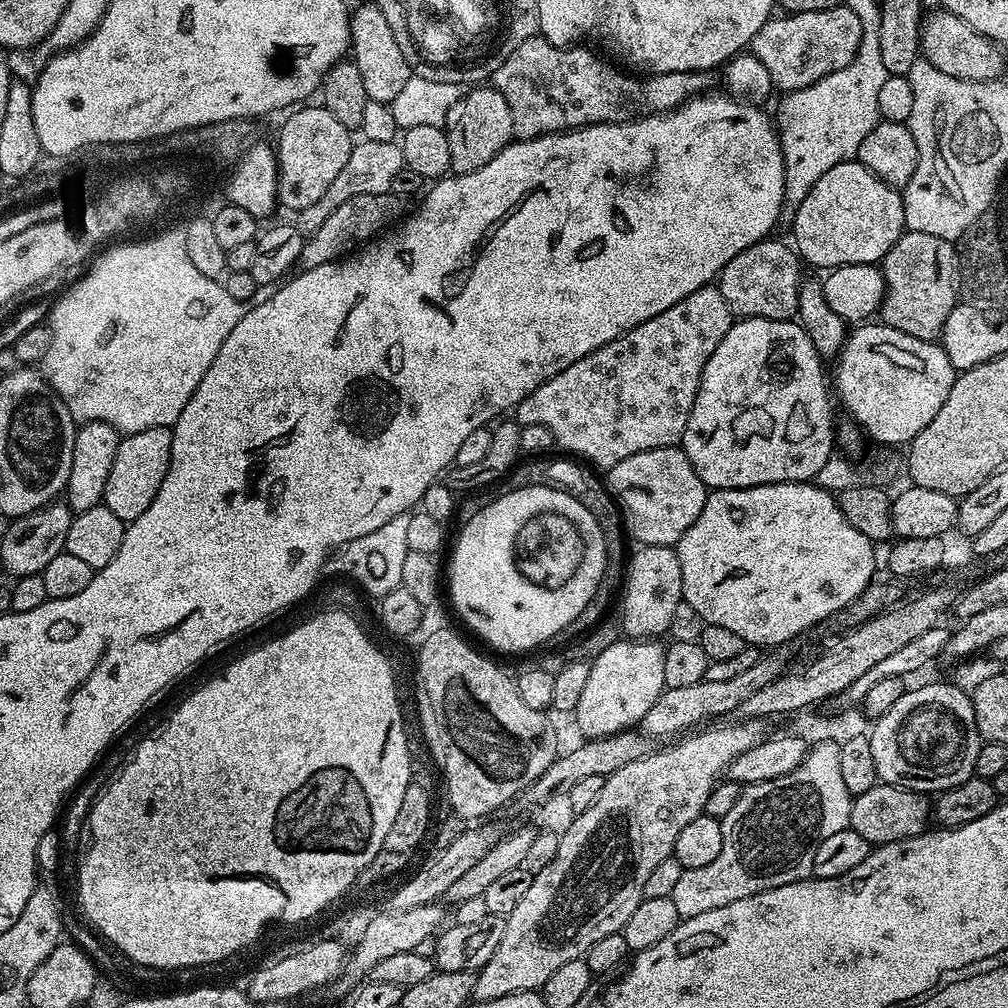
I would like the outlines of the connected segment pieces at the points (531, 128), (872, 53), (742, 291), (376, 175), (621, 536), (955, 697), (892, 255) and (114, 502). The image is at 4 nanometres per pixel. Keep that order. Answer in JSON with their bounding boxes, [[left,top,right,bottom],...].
[[490,34,693,140],[778,28,888,209],[718,238,802,320],[294,139,404,238],[506,458,626,570],[868,684,980,794],[878,231,960,341],[103,428,172,522]]

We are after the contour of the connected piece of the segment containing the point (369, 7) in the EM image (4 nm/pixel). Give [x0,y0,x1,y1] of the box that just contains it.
[350,2,412,105]

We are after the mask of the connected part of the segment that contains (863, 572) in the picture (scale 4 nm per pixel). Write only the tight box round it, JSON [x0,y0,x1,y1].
[674,482,876,646]

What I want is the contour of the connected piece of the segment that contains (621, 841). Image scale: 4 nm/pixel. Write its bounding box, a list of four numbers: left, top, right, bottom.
[472,723,762,1000]

